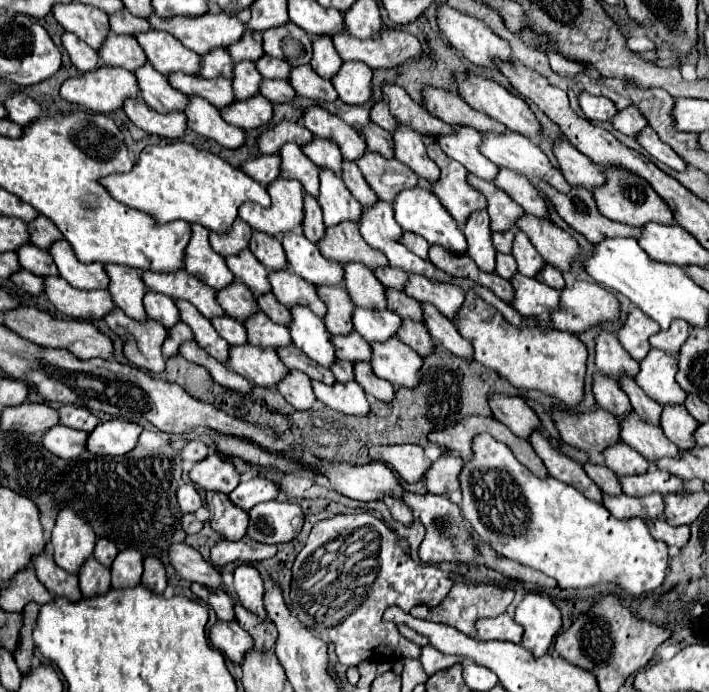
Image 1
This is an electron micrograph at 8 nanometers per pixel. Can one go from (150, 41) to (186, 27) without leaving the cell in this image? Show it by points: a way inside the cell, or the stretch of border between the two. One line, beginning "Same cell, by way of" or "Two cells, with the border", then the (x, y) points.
Two cells, with the border (151, 28), (169, 32), (183, 46), (200, 55)

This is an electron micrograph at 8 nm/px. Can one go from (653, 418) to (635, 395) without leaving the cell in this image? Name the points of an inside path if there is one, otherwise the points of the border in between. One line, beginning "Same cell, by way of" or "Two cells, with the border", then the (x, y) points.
Same cell, by way of (645, 404)

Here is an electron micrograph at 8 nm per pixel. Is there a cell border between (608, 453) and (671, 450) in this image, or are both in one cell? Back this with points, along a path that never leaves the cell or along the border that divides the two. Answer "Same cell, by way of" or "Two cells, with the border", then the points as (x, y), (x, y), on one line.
Two cells, with the border (620, 439), (623, 440), (623, 442), (626, 442), (631, 448), (635, 448), (637, 452), (640, 452), (651, 464)

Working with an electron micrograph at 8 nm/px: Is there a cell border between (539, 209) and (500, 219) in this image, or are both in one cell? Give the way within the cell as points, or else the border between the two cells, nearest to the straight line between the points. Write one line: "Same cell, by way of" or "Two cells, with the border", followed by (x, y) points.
Two cells, with the border (493, 181), (493, 184), (495, 184), (497, 188), (504, 190), (509, 196), (511, 196), (511, 198), (519, 206), (522, 206), (523, 210), (526, 213)

